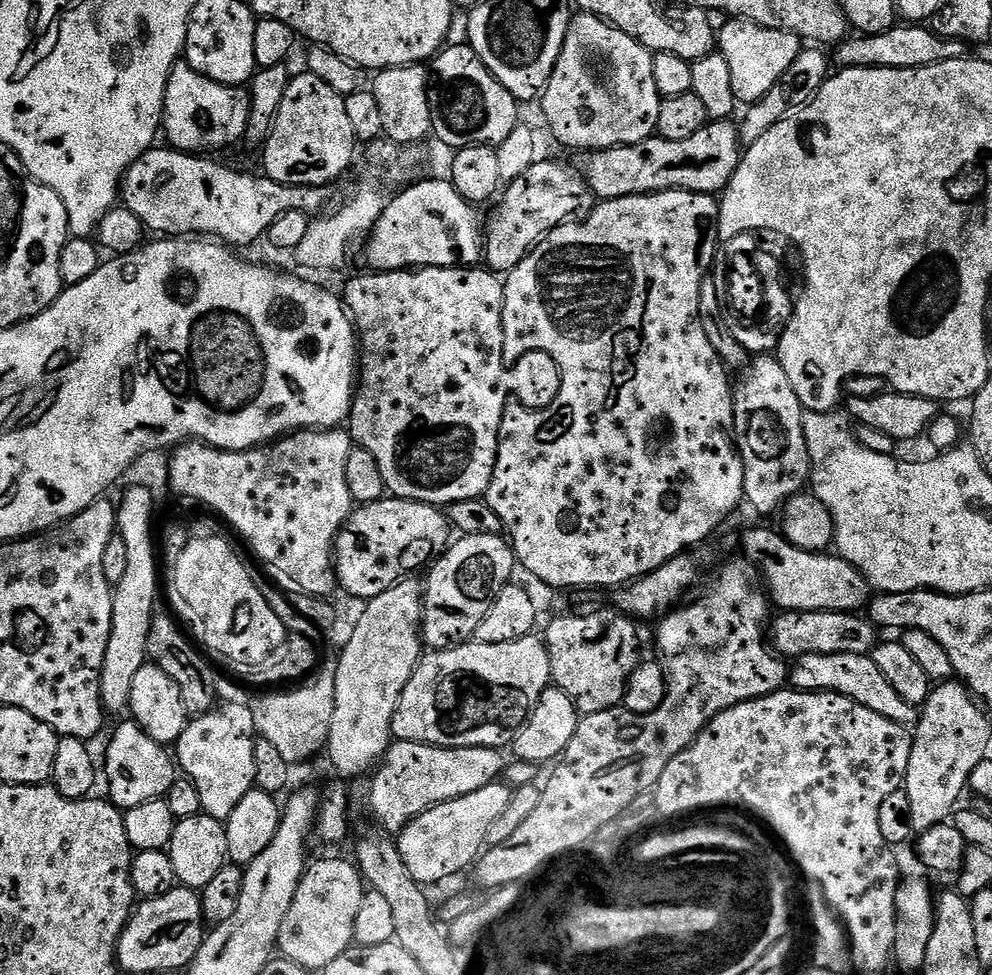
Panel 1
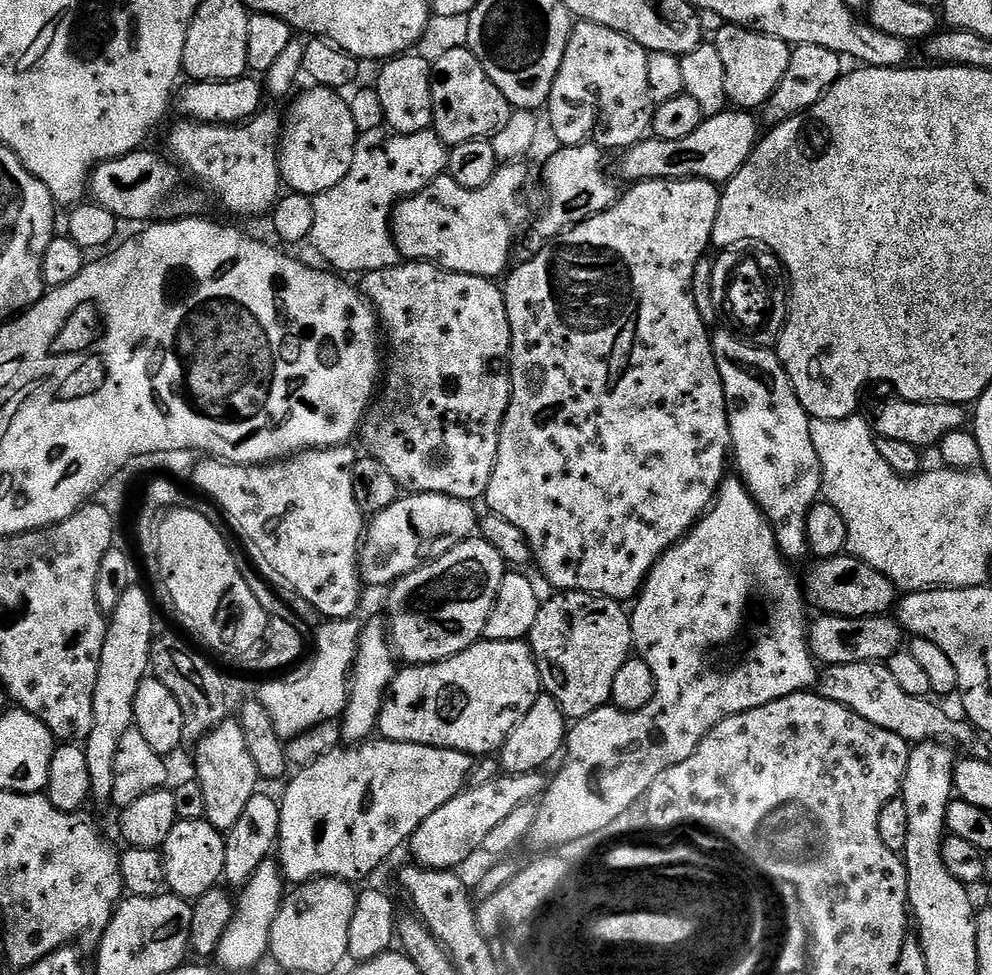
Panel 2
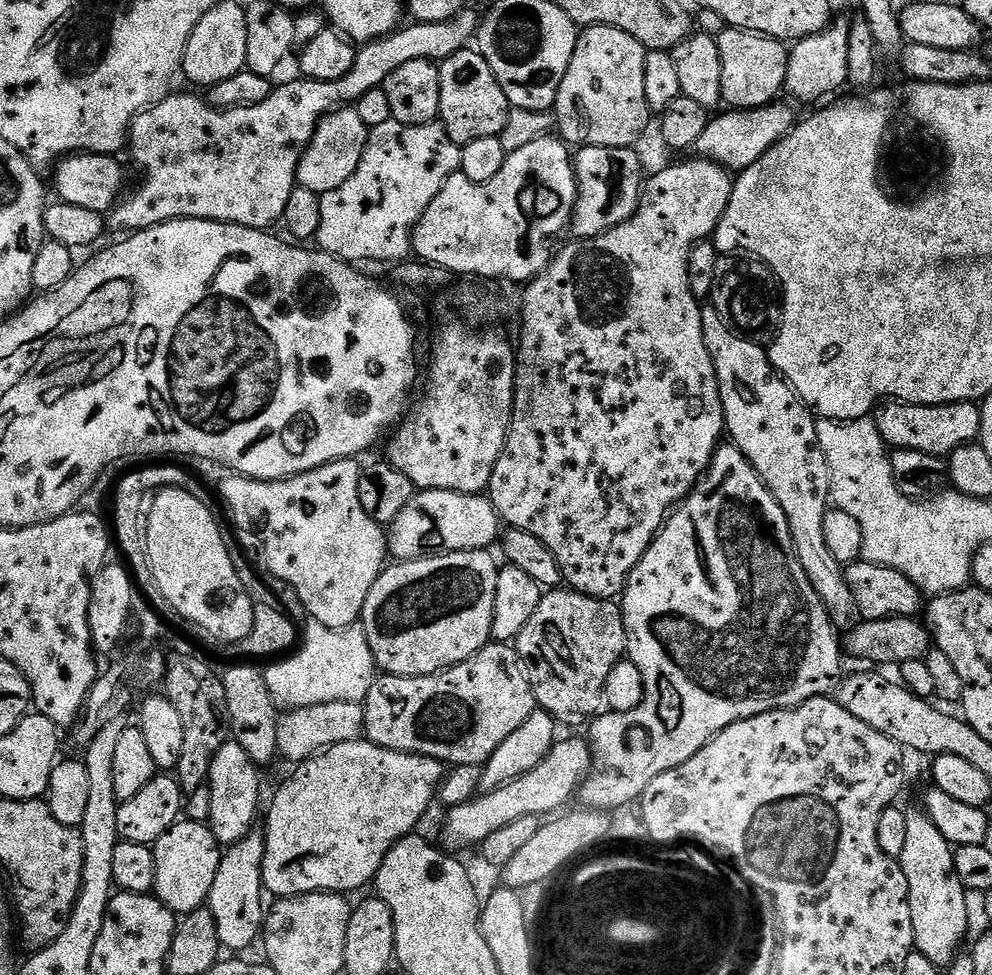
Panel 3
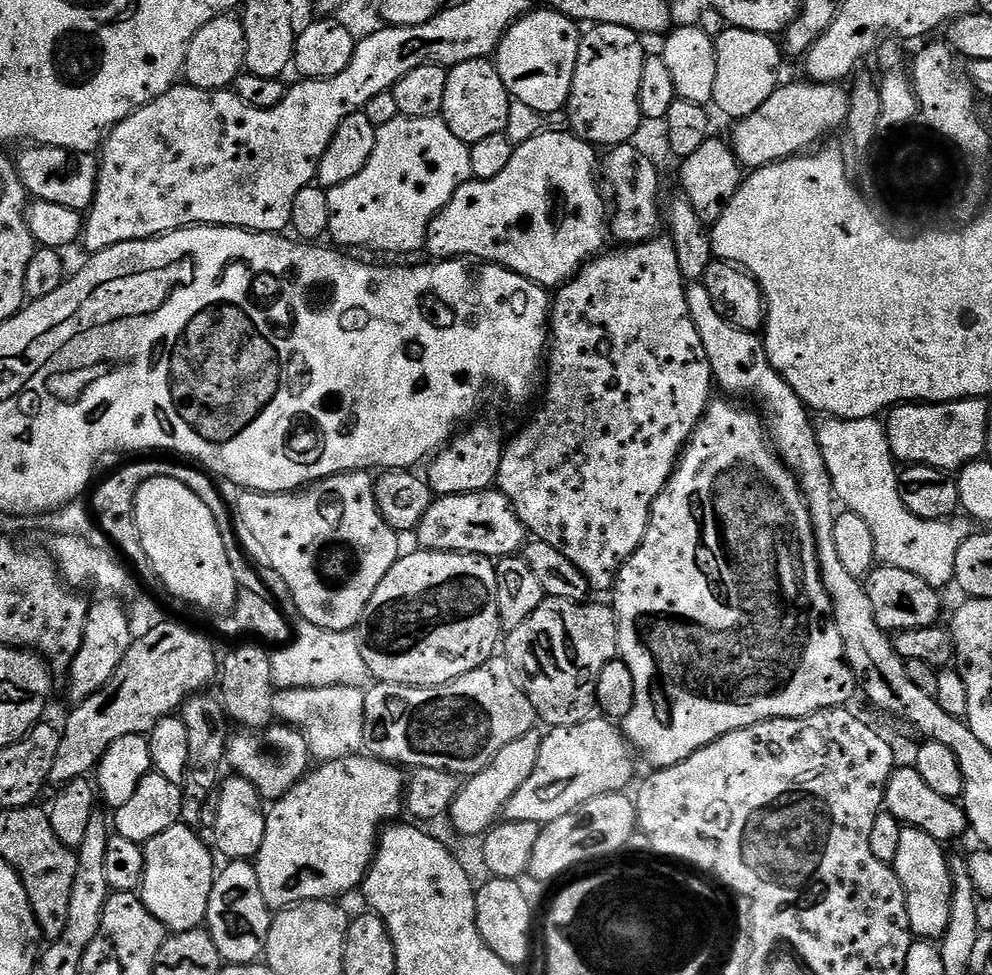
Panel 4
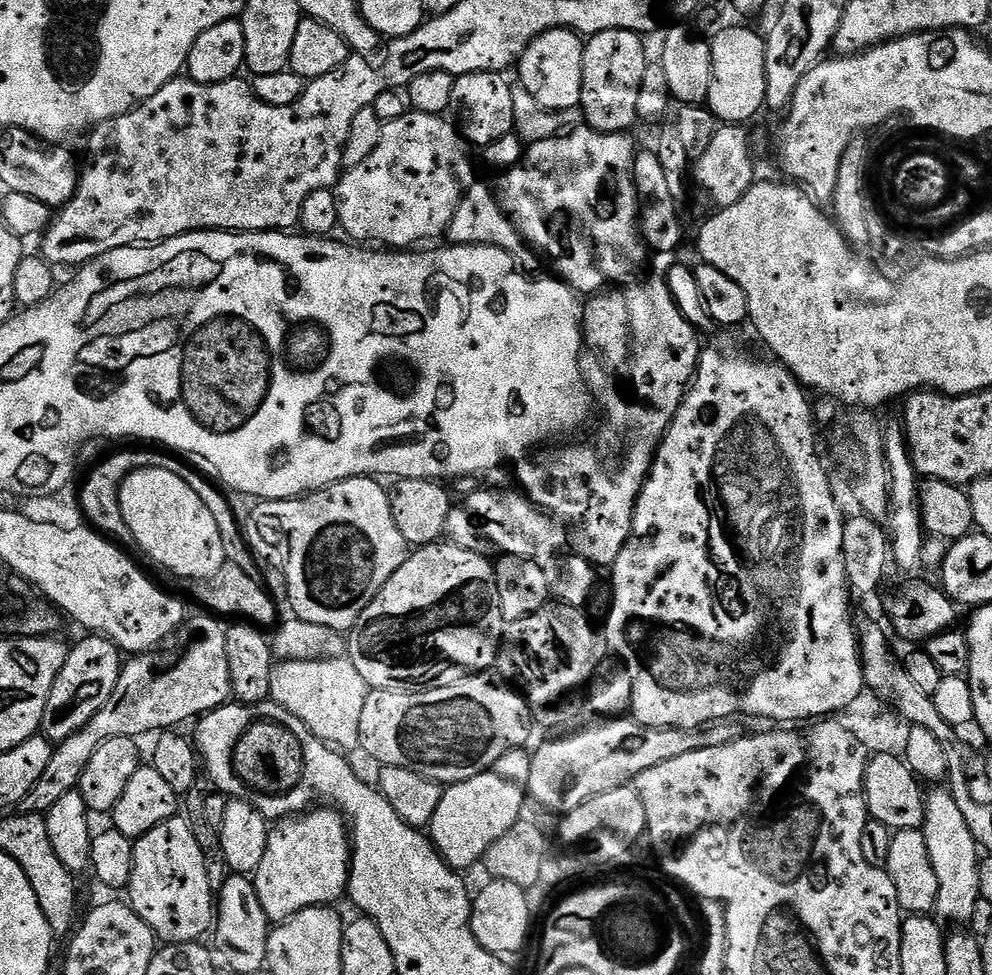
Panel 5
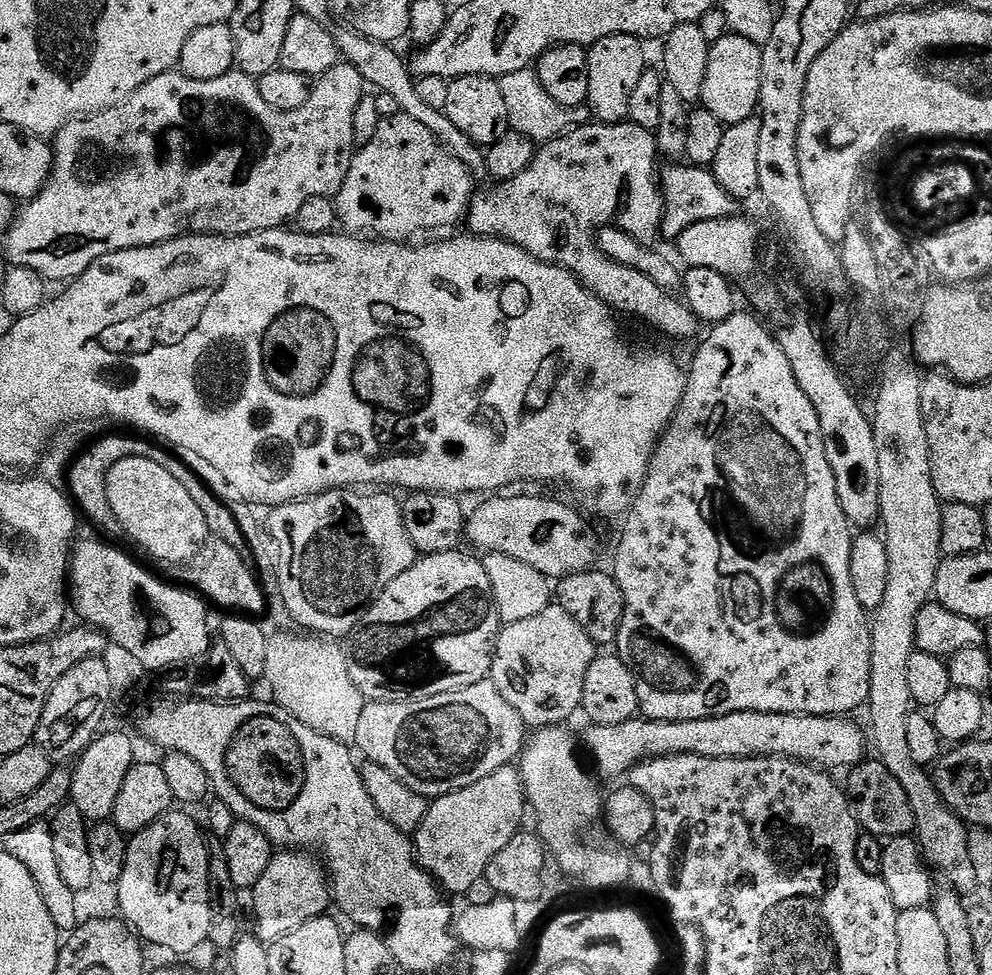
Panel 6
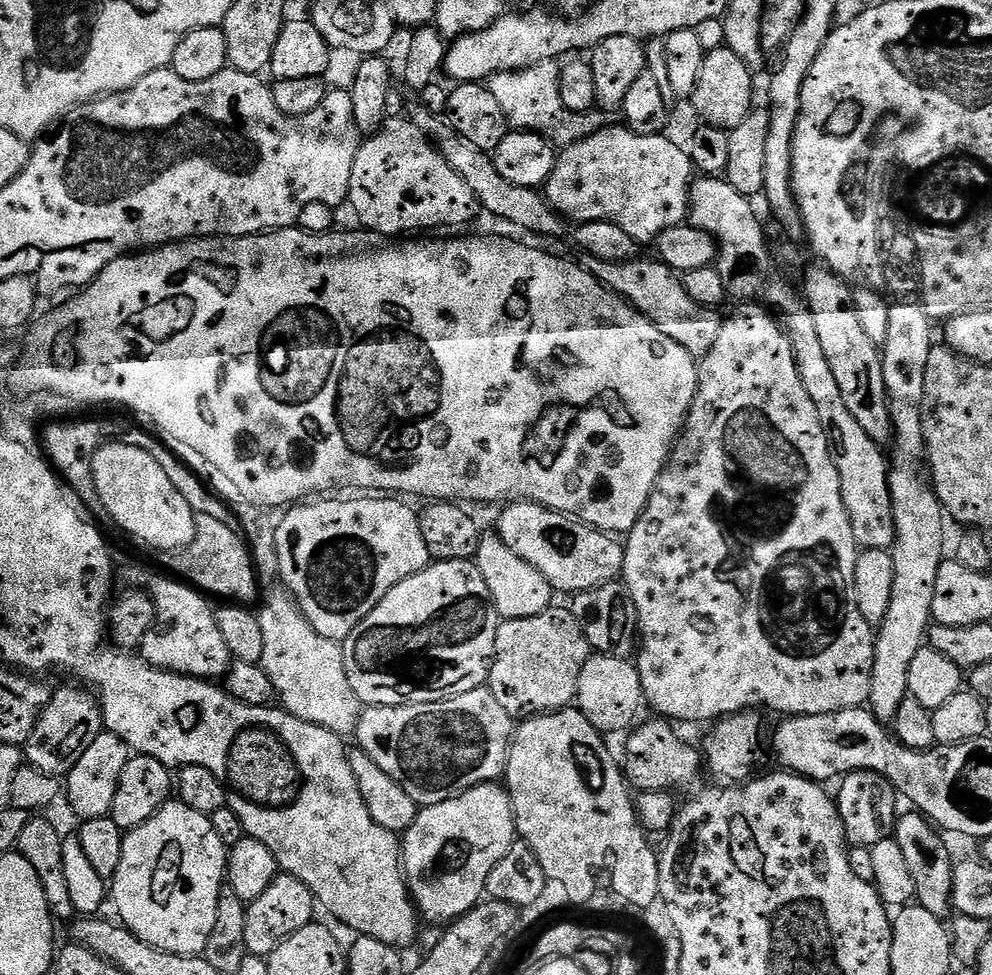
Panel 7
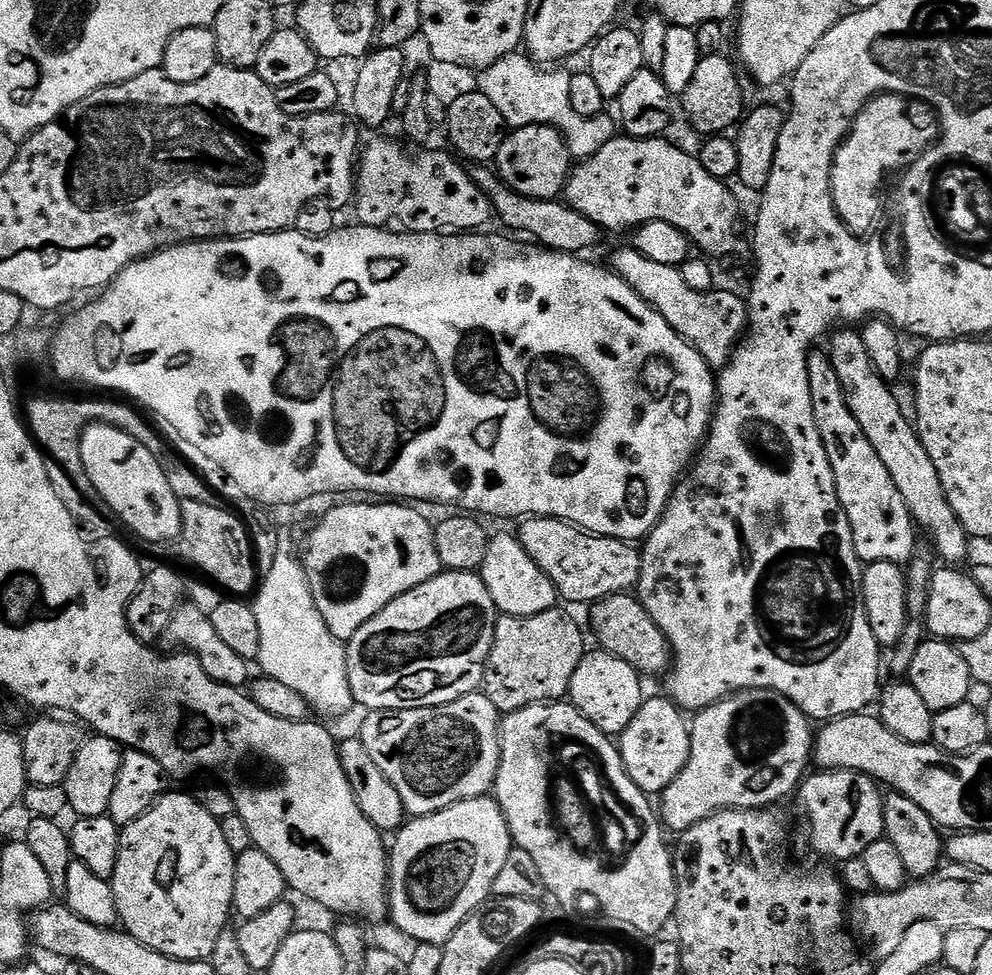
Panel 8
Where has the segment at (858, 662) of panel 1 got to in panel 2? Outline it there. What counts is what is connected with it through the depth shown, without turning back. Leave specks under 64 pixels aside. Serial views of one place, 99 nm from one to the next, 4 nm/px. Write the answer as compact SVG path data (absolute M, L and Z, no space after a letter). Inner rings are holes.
M884 662L829 664L819 673L814 691L830 702L846 706L854 714L866 718L866 722L874 722L874 726L882 726L882 730L890 730L890 734L898 734L898 738L909 742L935 740L956 745L968 744L974 737L974 729L967 719L955 720L947 716L938 705L931 704L931 699L906 694L906 690L902 690L902 686L898 686L898 681L890 675L887 663Z

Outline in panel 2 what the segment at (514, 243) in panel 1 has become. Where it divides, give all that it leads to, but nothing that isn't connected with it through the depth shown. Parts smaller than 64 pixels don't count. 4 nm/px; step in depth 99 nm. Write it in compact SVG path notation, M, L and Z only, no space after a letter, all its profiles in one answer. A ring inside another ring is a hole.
M589 142L560 146L555 150L557 152L544 164L544 188L548 191L549 204L536 224L536 236L540 242L555 240L590 217L602 214L618 199L618 191L604 169L605 149Z

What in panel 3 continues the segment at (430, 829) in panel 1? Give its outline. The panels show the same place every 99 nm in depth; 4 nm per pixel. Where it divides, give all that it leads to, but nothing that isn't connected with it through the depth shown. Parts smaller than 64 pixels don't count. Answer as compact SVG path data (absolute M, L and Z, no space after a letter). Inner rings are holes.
M561 739L546 754L546 758L534 770L514 778L509 784L495 788L490 792L477 794L470 802L457 808L447 809L448 821L444 824L444 836L456 848L464 848L467 844L479 846L490 834L495 834L502 826L514 822L518 818L538 816L551 817L559 813L568 799L577 795L578 789L588 775L588 766L592 762L592 749L587 739Z

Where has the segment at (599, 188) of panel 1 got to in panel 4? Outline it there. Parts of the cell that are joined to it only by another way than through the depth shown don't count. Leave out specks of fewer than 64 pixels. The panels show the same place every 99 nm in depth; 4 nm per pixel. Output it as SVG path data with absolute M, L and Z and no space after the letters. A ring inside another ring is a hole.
M785 83L777 87L776 92L770 94L770 98L766 98L758 110L754 110L754 114L735 121L733 128L736 129L732 132L730 143L737 162L745 169L755 169L758 162L789 160L792 156L815 149L829 139L833 124L839 121L844 100L849 93L840 84L803 83Z

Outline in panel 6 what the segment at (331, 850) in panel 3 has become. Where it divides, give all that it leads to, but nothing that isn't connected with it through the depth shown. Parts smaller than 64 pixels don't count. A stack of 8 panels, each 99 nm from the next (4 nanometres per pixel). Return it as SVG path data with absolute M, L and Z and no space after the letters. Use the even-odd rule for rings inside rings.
M280 850L275 853L270 862L270 866L266 866L266 874L262 874L262 878L256 883L256 887L251 889L252 904L250 900L250 912L256 915L256 929L254 935L265 946L271 946L274 942L278 942L280 936L290 934L290 930L298 930L298 926L306 926L306 922L310 922L314 918L325 915L330 908L330 880L326 875L326 868L319 859L316 860L315 855L309 854L304 850Z

